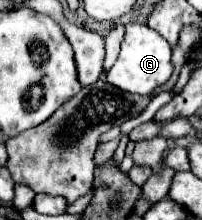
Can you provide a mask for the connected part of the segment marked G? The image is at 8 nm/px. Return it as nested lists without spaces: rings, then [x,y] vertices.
[[[129,23],[125,41],[121,45],[119,59],[115,65],[105,73],[107,81],[123,91],[129,93],[139,93],[139,95],[149,95],[157,87],[165,85],[173,73],[173,63],[171,63],[171,45],[151,27],[139,25],[139,23]]]

